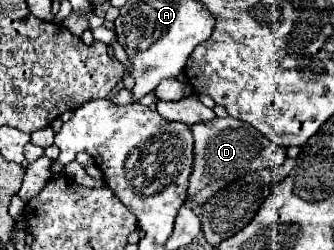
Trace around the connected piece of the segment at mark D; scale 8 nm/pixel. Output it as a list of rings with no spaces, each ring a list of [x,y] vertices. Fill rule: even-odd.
[[[216,116],[208,122],[198,122],[192,126],[192,136],[194,136],[194,166],[188,180],[190,182],[188,200],[194,200],[198,206],[204,206],[204,202],[212,194],[228,186],[228,182],[234,182],[236,178],[260,168],[278,168],[286,160],[284,146],[270,142],[254,126],[232,116],[226,118]]]

